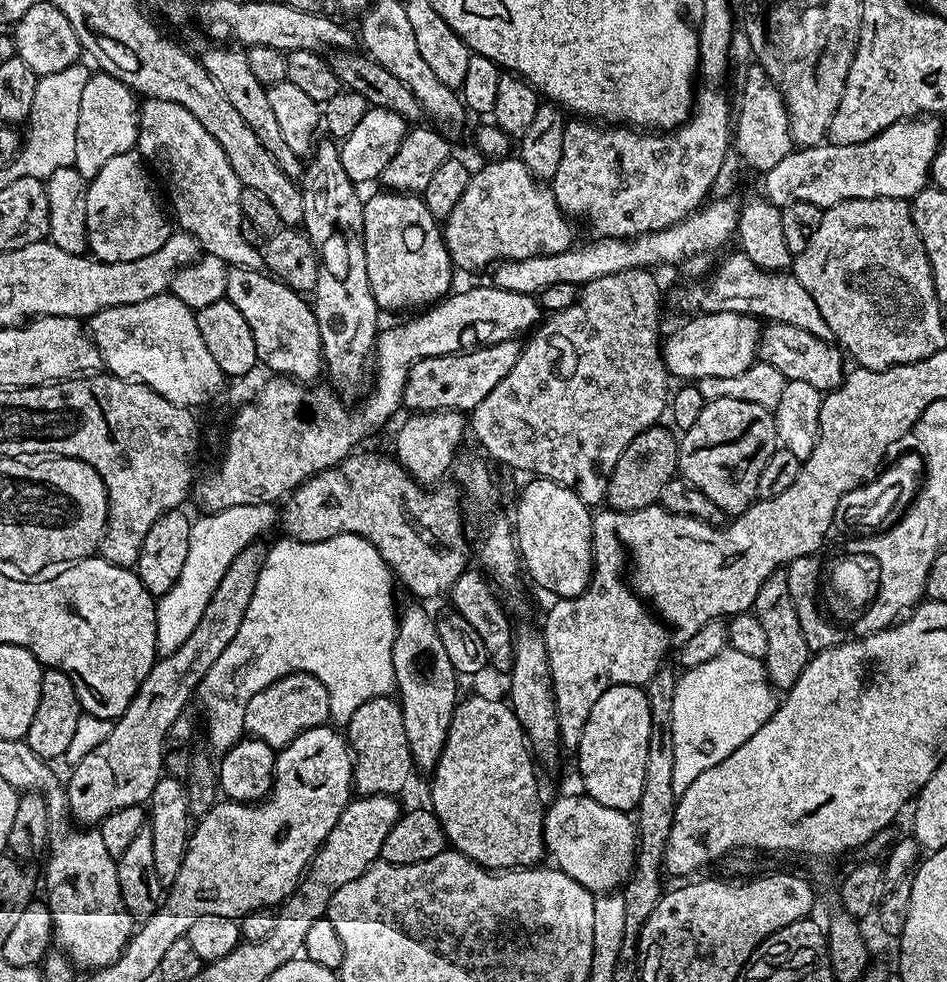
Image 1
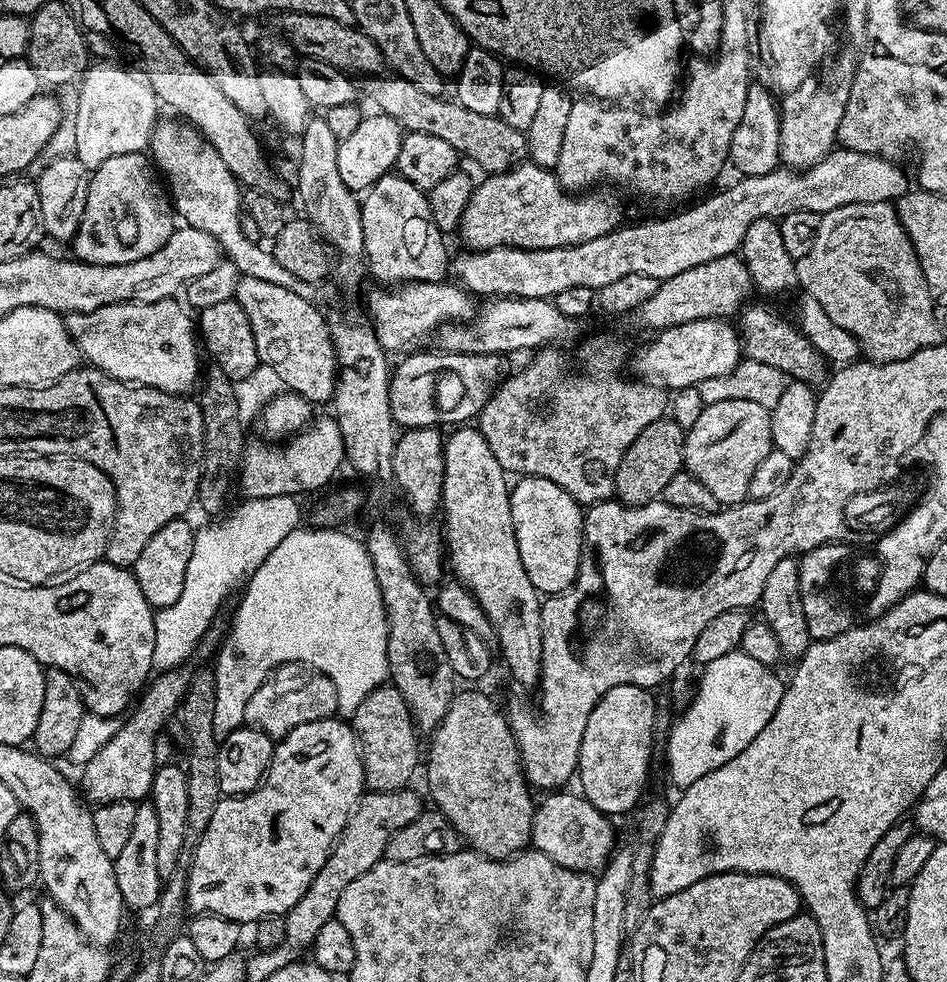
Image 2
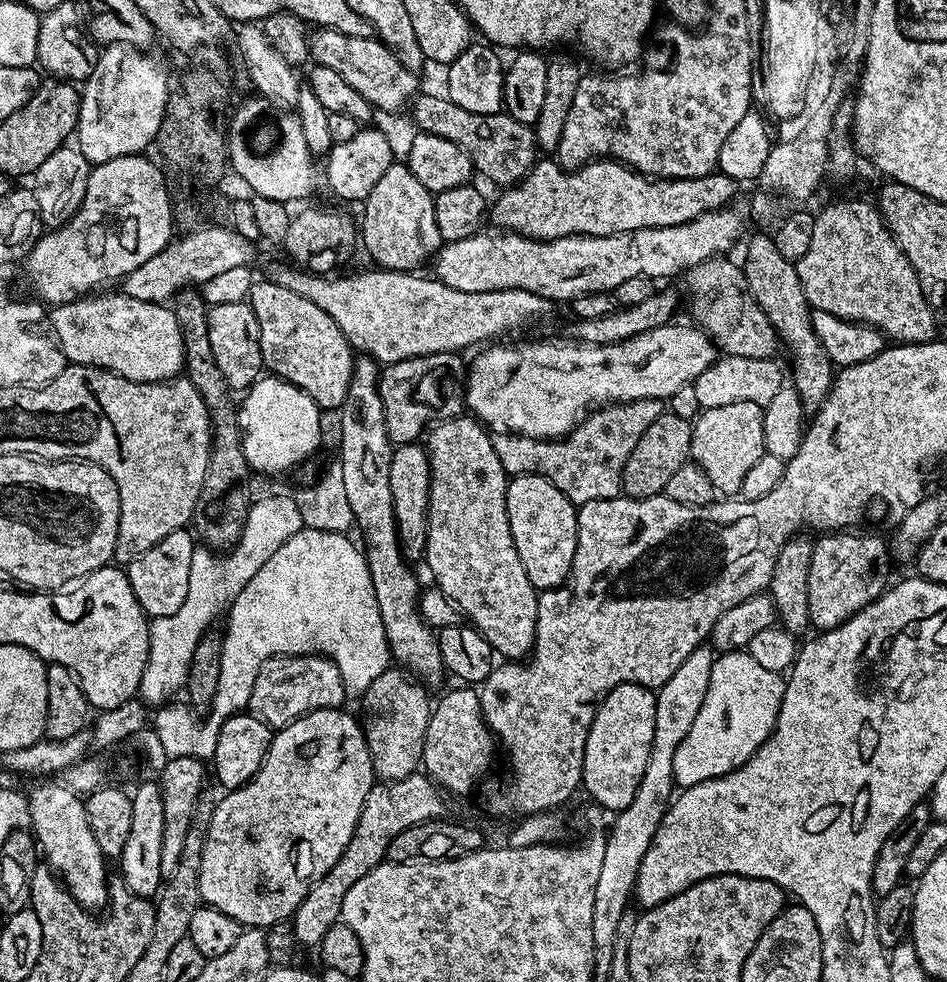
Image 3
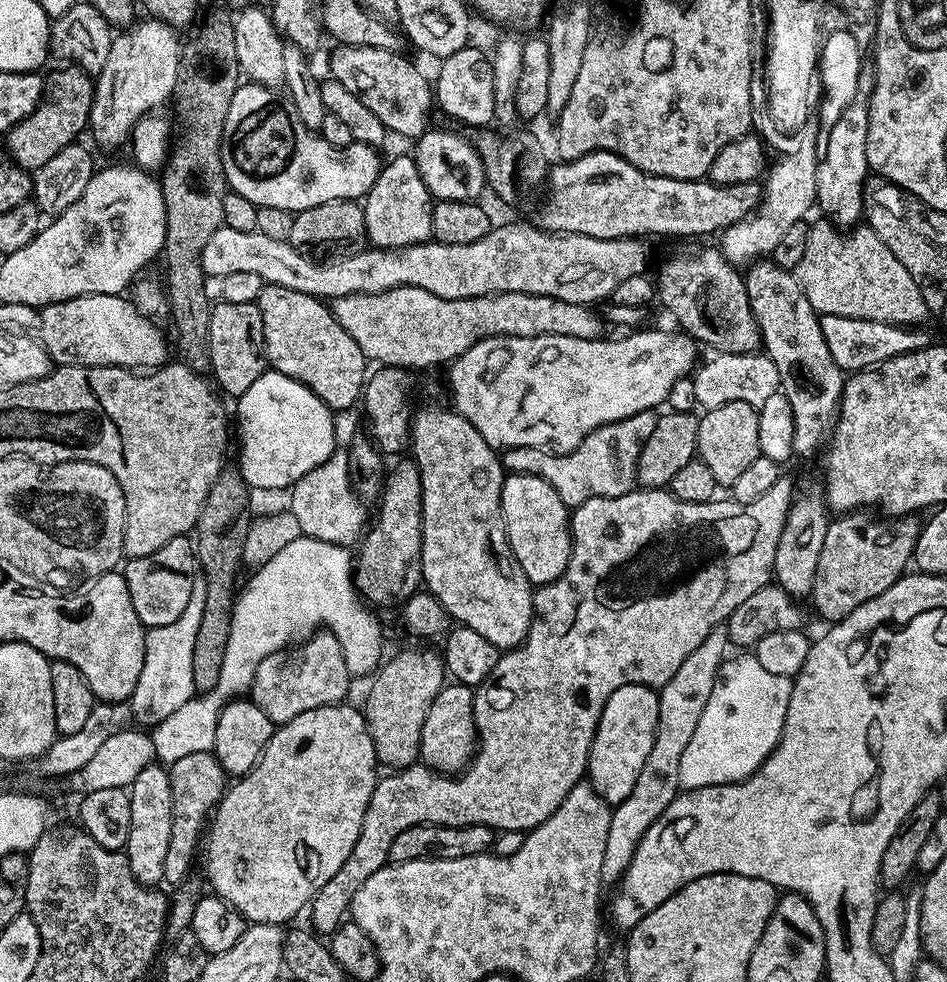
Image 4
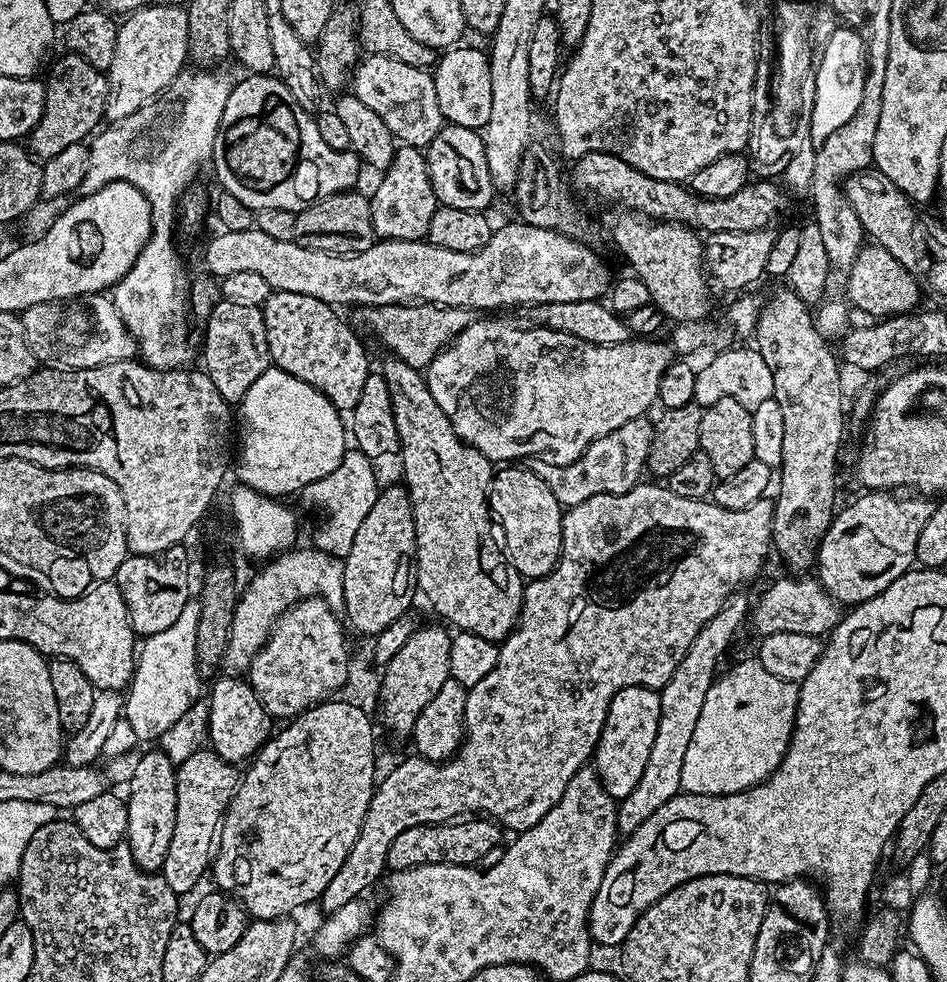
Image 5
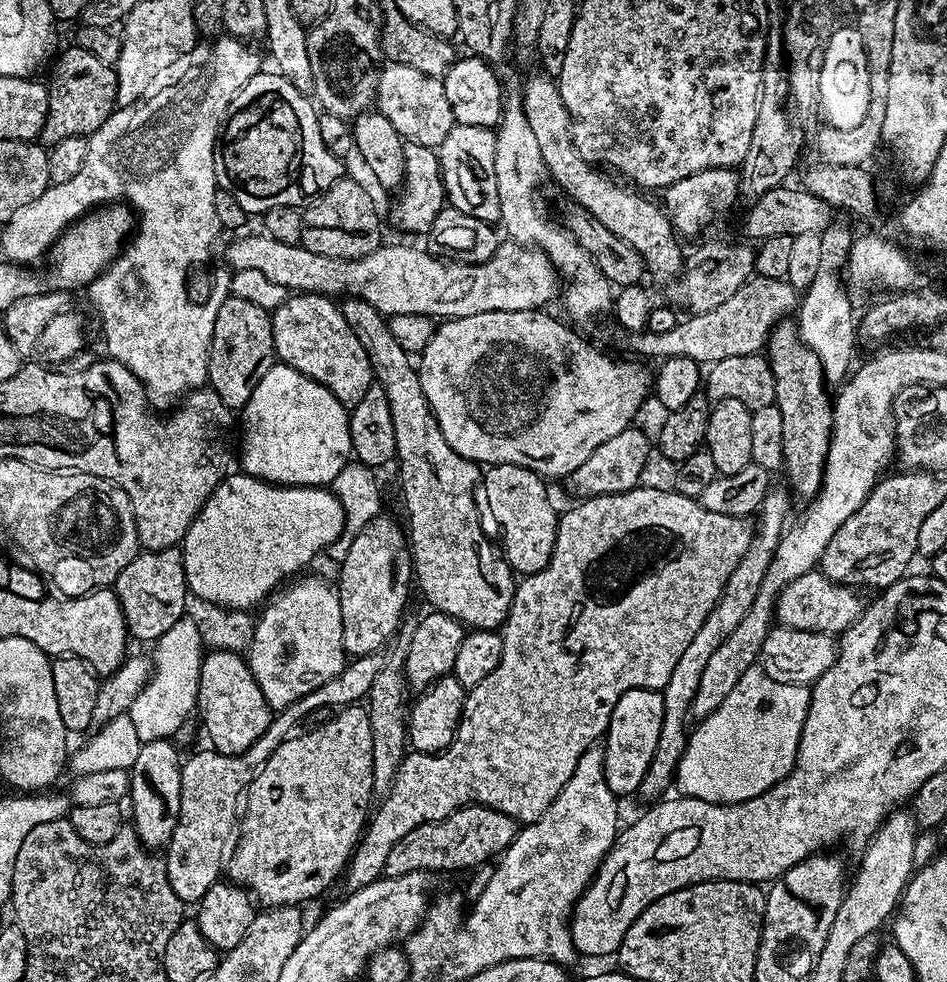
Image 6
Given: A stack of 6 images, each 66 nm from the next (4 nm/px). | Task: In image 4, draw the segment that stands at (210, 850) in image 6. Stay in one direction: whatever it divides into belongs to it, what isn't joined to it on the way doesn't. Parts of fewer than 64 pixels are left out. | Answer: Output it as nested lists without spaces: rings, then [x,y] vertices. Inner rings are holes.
[[[212,752],[202,754],[186,754],[186,758],[178,758],[168,768],[168,777],[172,787],[174,814],[170,822],[170,847],[166,850],[166,870],[163,883],[178,886],[190,875],[188,867],[192,864],[192,851],[196,848],[196,839],[201,839],[210,813],[219,804],[226,791],[226,773],[222,765],[216,761]]]

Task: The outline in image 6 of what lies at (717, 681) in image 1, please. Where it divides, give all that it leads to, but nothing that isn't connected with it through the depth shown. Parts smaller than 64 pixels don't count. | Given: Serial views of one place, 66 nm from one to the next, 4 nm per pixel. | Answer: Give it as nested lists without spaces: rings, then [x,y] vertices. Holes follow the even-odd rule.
[[[754,666],[742,674],[738,686],[726,694],[725,700],[710,715],[703,717],[689,735],[688,748],[682,754],[676,767],[675,787],[683,795],[693,796],[715,804],[737,804],[754,798],[768,788],[775,788],[778,781],[784,779],[796,765],[796,751],[800,745],[802,726],[812,697],[807,684],[783,684],[774,682],[764,672],[763,667]],[[736,772],[744,772],[748,780],[754,780],[752,788],[737,788]]]

